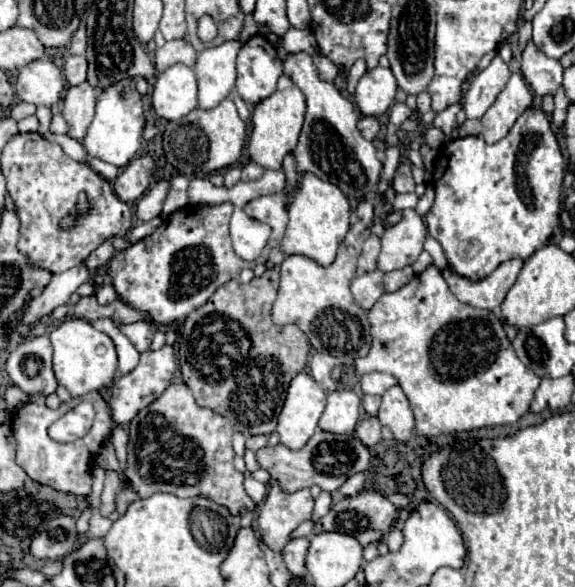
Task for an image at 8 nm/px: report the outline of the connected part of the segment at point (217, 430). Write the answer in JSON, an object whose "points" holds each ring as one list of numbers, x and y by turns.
{"points":[[170,384,156,402,140,410,136,426,138,430,130,430,126,478,140,498,156,492,170,492,180,498,210,496,232,514,238,514,242,506,254,506,244,492,244,474,234,470,230,422,208,408,200,408,186,384]]}

